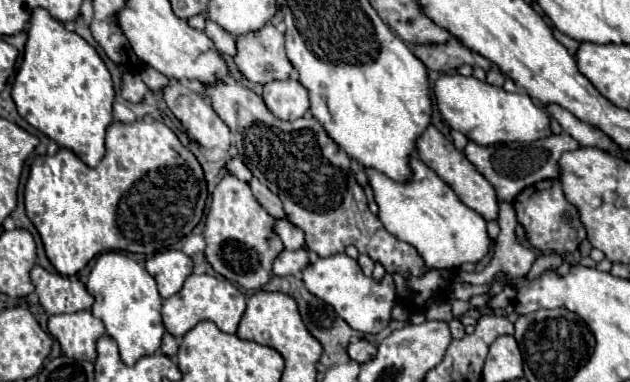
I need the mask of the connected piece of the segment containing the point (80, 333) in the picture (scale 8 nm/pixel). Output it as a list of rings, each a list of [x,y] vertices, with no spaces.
[[[82,310],[74,314],[56,314],[48,318],[48,332],[60,342],[64,356],[76,360],[96,360],[96,340],[104,334],[104,324]]]

